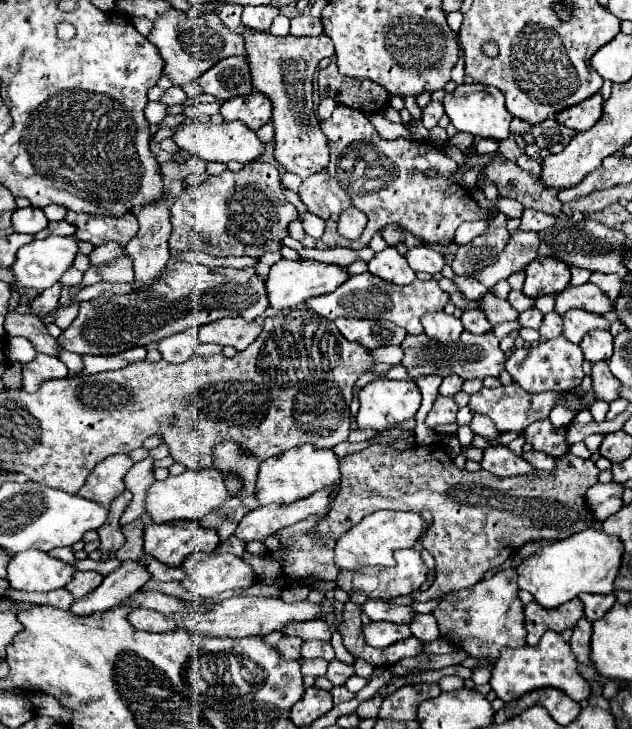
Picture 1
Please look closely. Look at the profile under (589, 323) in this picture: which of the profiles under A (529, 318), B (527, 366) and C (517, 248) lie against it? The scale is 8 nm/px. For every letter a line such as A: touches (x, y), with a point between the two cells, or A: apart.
A: apart
B: touches (568, 339)
C: apart

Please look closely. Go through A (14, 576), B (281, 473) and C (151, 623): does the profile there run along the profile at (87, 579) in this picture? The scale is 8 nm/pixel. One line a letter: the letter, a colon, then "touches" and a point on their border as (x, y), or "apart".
A: touches (70, 579)
B: apart
C: apart

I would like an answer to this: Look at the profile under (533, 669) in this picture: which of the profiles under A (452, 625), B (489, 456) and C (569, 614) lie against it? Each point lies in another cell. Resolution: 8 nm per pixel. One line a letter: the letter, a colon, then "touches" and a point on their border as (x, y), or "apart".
A: touches (509, 647)
B: apart
C: touches (542, 635)

